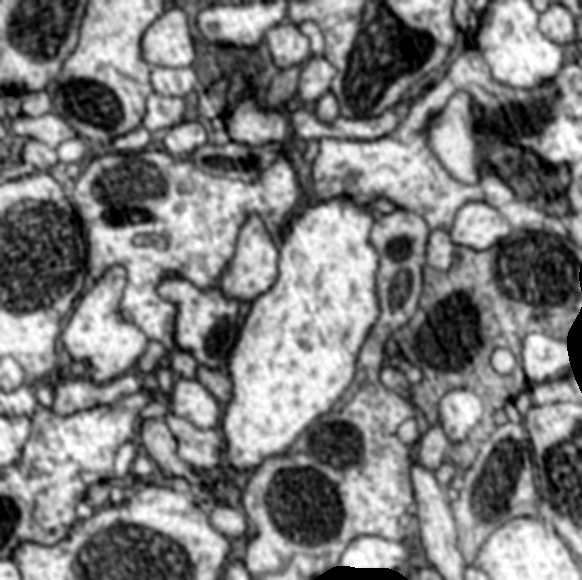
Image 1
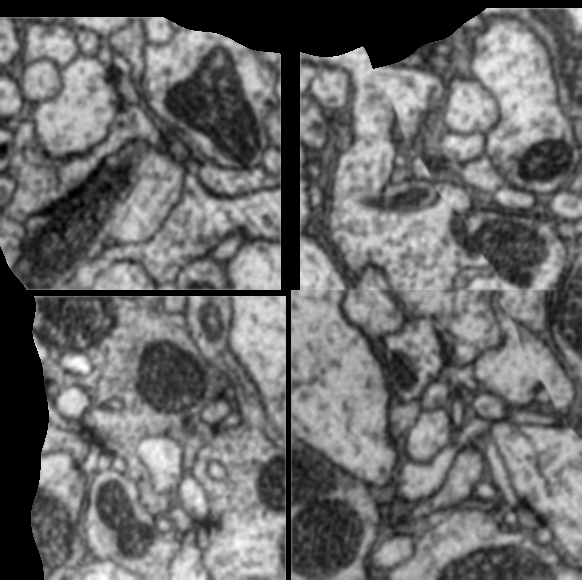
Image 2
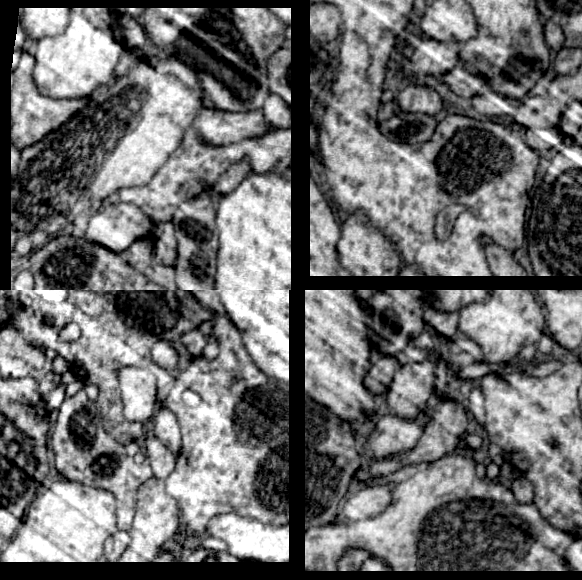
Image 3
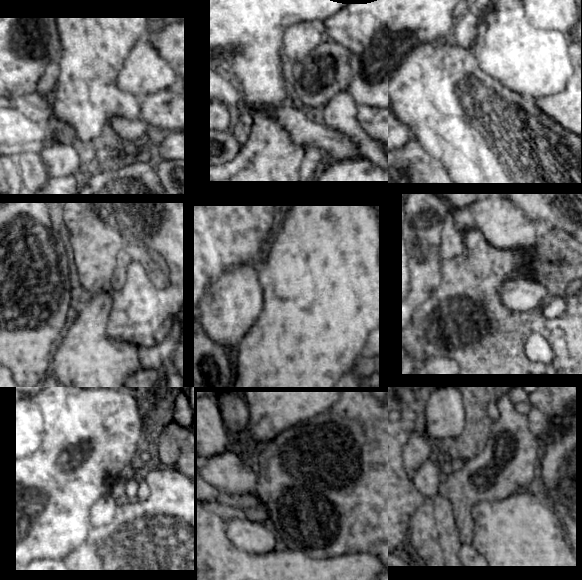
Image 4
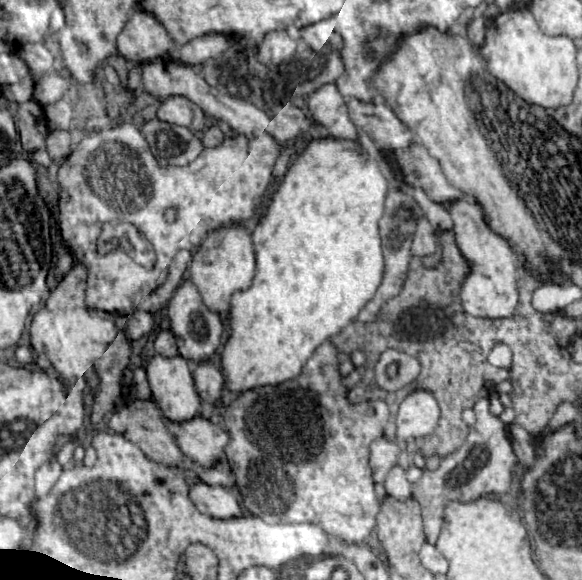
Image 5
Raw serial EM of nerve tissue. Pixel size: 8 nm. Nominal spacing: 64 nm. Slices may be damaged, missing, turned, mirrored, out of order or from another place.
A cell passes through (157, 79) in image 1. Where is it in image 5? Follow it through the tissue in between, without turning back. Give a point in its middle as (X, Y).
(162, 79)

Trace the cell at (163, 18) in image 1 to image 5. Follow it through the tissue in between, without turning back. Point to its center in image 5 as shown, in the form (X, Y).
(144, 39)

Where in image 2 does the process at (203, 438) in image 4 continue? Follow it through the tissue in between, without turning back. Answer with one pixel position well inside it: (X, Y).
(432, 431)

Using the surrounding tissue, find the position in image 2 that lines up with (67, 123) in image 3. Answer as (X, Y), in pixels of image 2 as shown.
(66, 186)

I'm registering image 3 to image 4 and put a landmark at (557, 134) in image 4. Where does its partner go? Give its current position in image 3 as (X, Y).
(43, 140)

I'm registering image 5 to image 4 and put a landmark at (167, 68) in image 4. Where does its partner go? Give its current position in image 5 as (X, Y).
(170, 33)

